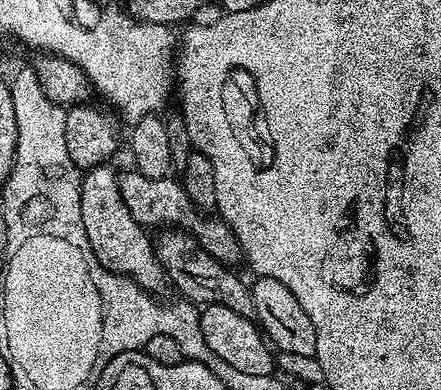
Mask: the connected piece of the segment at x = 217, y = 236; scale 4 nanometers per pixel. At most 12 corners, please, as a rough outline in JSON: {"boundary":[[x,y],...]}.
{"boundary":[[128,168],[118,192],[145,228],[186,230],[235,267],[242,251],[223,218],[197,210],[174,178]]}

